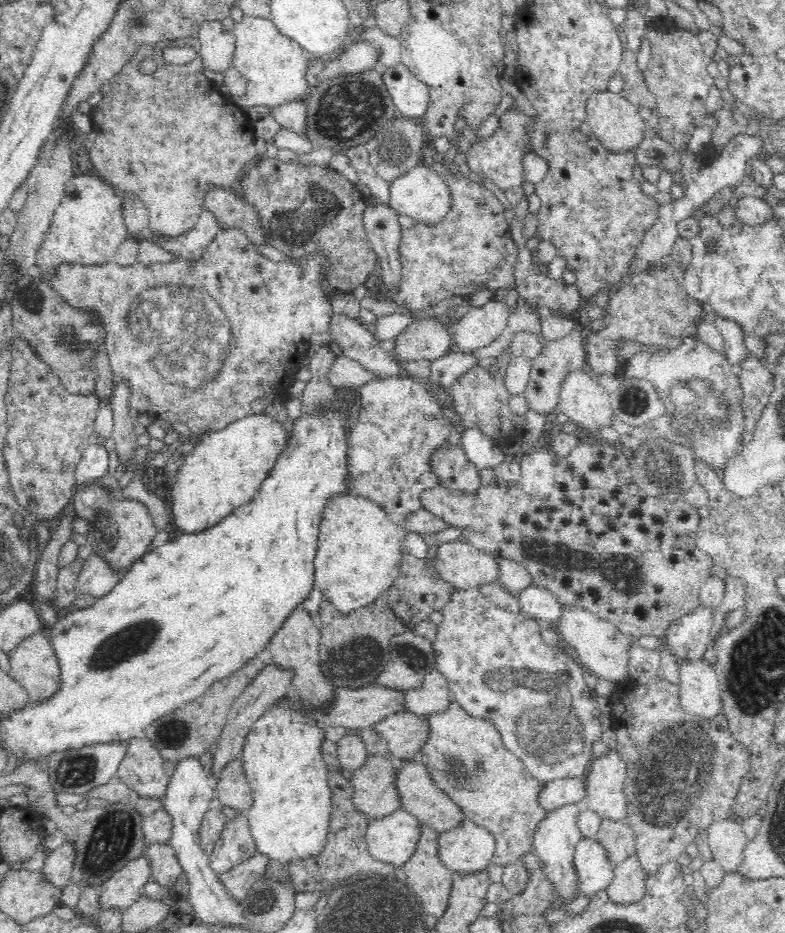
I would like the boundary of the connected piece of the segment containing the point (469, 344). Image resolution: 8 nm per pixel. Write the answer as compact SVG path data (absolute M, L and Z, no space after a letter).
M488 301L482 308L471 307L451 326L452 345L461 352L490 345L506 328L511 308L505 302Z

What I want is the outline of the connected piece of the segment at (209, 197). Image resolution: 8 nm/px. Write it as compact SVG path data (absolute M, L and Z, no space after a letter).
M234 187L215 188L206 193L203 208L213 214L220 229L238 228L255 247L267 244L260 216L251 204L241 200Z

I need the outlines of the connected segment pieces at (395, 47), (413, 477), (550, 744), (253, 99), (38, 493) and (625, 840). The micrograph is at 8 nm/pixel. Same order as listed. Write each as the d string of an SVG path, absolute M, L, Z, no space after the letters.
M374 26L372 28L363 29L360 27L353 27L355 42L364 39L370 40L374 46L382 49L380 54L379 69L386 70L389 66L394 66L396 63L401 62L401 39L398 37L392 37L380 30L380 28Z
M422 360L420 364L408 362L408 366L404 366L404 371L405 369L406 372L402 372L401 376L370 380L370 382L366 382L364 386L358 388L358 407L356 408L356 412L358 413L354 415L355 419L350 425L350 436L347 438L346 451L347 472L351 476L352 491L360 496L374 500L387 513L397 513L402 517L409 515L411 512L418 511L422 507L422 504L420 504L420 502L422 502L422 494L424 494L426 490L434 488L434 486L439 484L438 475L434 473L430 460L432 460L432 454L434 454L440 446L447 443L447 439L450 436L449 422L447 422L444 413L446 406L441 404L437 405L436 392L432 392L432 388L436 387L432 387L430 380L426 379L426 376L428 376L428 362L426 362L426 360Z
M452 588L449 599L441 608L443 621L437 626L437 636L433 643L435 654L436 668L441 672L448 681L448 688L452 698L456 699L468 713L478 717L484 717L494 723L496 729L503 736L503 744L515 754L516 757L524 758L524 765L528 767L528 771L534 775L540 782L544 783L548 779L560 777L573 777L576 774L586 774L588 762L592 760L592 743L598 739L600 735L599 706L594 698L588 696L588 686L584 682L583 675L580 674L581 665L578 664L576 658L570 656L564 646L547 646L543 642L541 629L537 620L532 619L523 612L513 613L508 609L502 609L493 604L479 588L462 590Z
M245 15L233 30L235 49L232 66L244 77L247 84L246 98L242 106L250 104L284 105L306 92L310 86L306 80L308 59L303 48L285 36L270 20Z
M16 335L12 338L11 370L4 403L7 410L7 431L3 443L3 457L18 509L41 520L56 518L73 500L79 488L75 470L83 450L89 445L101 402L96 394L84 397L66 391L52 369L34 355L22 336Z
M602 819L596 837L612 864L622 863L636 851L636 838L622 819Z

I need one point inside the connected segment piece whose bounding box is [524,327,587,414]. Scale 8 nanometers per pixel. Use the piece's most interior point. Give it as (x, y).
(559, 356)

